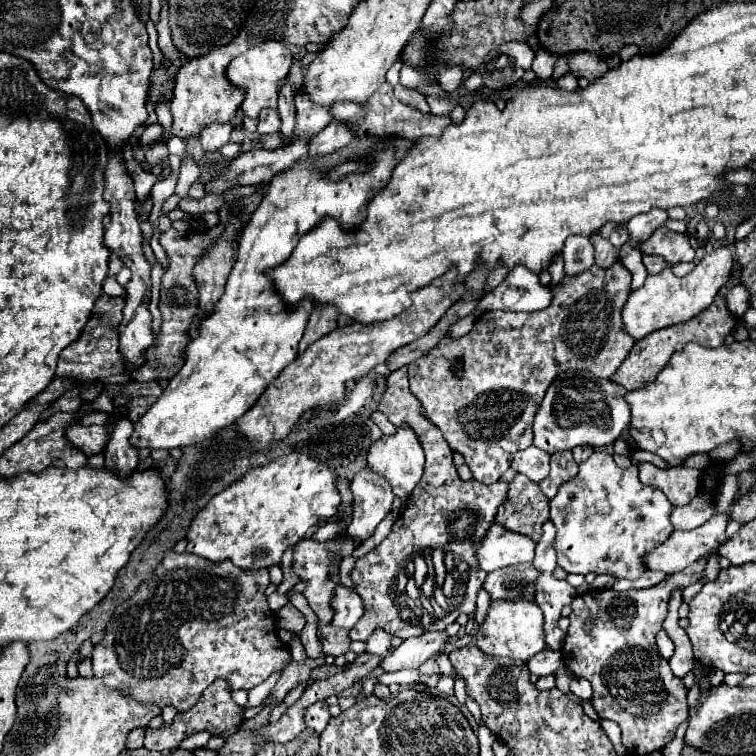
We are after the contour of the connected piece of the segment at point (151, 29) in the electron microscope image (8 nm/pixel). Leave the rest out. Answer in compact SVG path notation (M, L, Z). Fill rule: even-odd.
M149 21L147 23L147 33L149 33L149 47L151 47L151 51L153 51L153 61L155 61L155 67L159 65L159 61L161 61L161 51L159 51L159 47L157 47L157 29L155 29L155 25Z

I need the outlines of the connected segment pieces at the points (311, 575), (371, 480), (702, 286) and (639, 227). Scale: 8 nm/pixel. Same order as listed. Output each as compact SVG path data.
M335 537L329 541L315 541L315 539L301 539L295 547L293 547L293 571L299 575L299 579L307 585L303 595L309 601L309 607L313 609L313 613L317 613L317 625L329 625L333 621L333 589L337 587L337 581L333 581L331 575L331 567L335 567L339 563L341 557L351 555L355 549L355 541L349 537Z
M363 469L355 475L355 479L351 481L351 491L355 501L347 535L365 543L391 511L395 495L383 477L375 475L369 469Z
M721 247L701 259L701 263L685 277L675 277L671 269L663 269L657 275L647 275L647 281L643 287L631 291L625 307L623 307L623 329L629 333L635 341L643 339L645 335L675 325L689 321L691 317L699 315L705 311L711 303L717 291L727 283L729 271L733 267L733 255L727 247Z
M653 209L649 213L643 213L643 215L633 217L627 223L627 231L629 231L629 237L631 237L629 239L629 245L635 247L635 249L639 249L649 239L649 235L655 229L659 229L659 227L665 225L667 219L669 219L667 217L667 211L663 211L663 209Z

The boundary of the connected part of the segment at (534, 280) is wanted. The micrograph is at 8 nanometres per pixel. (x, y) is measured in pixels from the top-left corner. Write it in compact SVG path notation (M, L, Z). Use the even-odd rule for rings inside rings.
M517 265L505 281L495 287L493 291L485 293L477 309L479 311L541 311L547 309L553 301L553 293L549 287L543 287L539 283L539 277L525 269L523 265Z

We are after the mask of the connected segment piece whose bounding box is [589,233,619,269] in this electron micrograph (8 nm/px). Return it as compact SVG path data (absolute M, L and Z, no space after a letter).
M593 233L589 239L593 241L593 247L595 247L595 263L601 269L605 269L611 263L617 263L619 261L619 249L613 247L607 239L601 239L599 233Z

